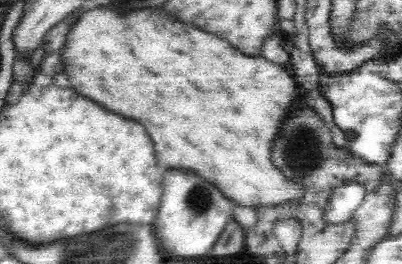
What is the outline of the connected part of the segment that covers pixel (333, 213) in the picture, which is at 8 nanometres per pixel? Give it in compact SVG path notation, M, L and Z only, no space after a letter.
M352 180L343 182L333 190L329 204L325 206L325 223L344 223L349 221L351 214L361 206L366 195L366 187Z

